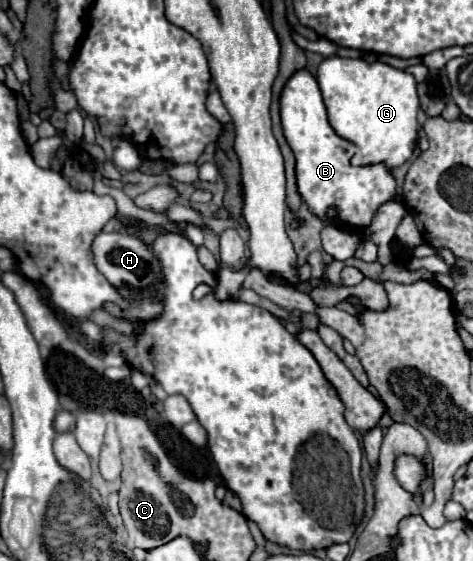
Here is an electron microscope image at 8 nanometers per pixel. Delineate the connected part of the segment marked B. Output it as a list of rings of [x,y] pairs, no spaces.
[[[308,69],[296,71],[296,75],[292,75],[292,79],[288,79],[288,83],[284,85],[280,93],[280,119],[286,141],[296,157],[296,177],[300,195],[324,223],[328,223],[328,207],[336,207],[340,223],[348,223],[352,227],[366,227],[370,225],[374,211],[382,203],[394,199],[396,181],[384,165],[350,165],[354,147],[346,139],[338,137],[330,127],[318,81]]]

